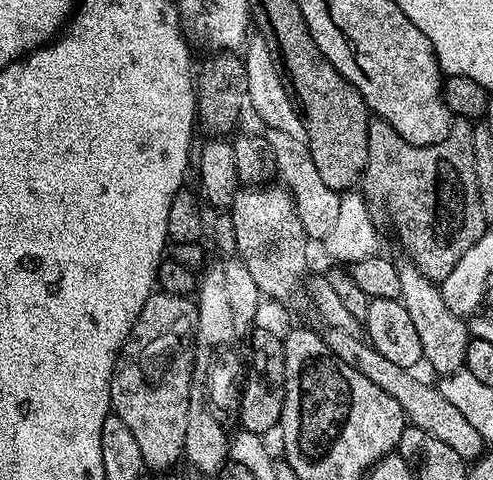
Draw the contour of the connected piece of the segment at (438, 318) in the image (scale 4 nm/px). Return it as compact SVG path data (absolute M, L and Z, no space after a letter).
M404 260L399 263L399 267L399 300L406 308L406 312L410 312L410 320L418 332L418 340L422 340L424 362L432 365L440 376L464 369L464 357L470 337L469 323L454 312L450 312L450 308L446 308L446 300L442 300L439 285L427 278L414 263Z

